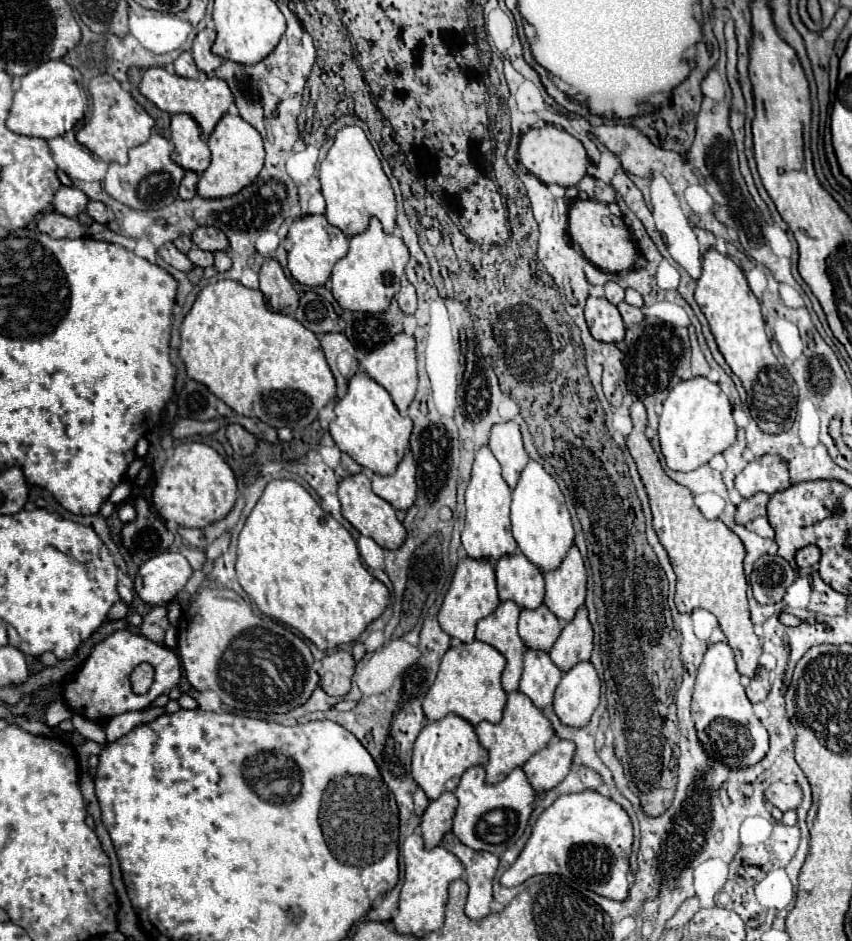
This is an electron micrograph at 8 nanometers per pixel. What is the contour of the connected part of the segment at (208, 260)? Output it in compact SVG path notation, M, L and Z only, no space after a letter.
M193 245L193 249L187 253L187 257L193 261L195 267L211 267L213 265L213 253L211 251L203 251L197 245Z

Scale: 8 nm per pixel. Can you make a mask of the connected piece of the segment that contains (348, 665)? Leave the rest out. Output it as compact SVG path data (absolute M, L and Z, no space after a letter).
M337 651L321 659L321 687L329 695L347 695L351 691L351 677L355 671L355 659L347 651Z

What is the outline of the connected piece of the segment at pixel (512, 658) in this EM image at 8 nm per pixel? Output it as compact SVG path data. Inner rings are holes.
M503 601L491 615L487 615L477 623L475 631L475 639L489 643L491 647L495 647L499 653L505 655L507 667L503 671L503 689L507 693L517 691L519 687L523 671L523 653L527 649L517 633L519 613L521 607L515 601Z

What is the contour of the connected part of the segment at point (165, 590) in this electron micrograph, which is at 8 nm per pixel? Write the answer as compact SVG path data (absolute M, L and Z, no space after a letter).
M165 551L141 565L135 577L137 595L151 605L165 605L185 587L193 569L179 551Z

